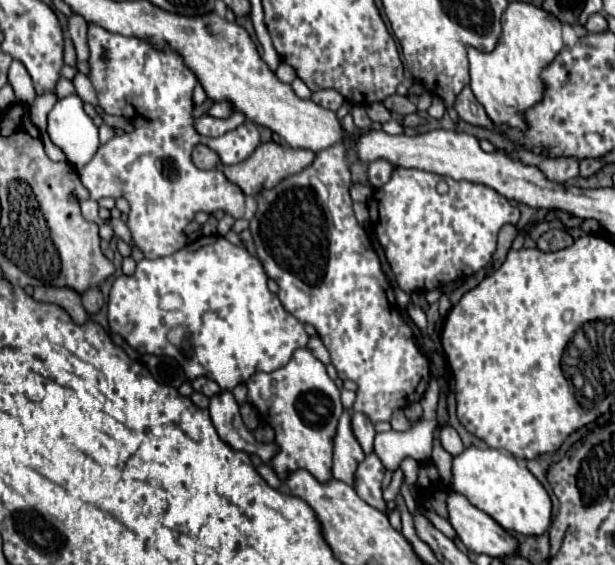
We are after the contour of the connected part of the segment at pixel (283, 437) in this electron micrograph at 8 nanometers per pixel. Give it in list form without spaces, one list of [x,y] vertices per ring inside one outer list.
[[[300,348],[292,354],[284,368],[270,374],[254,374],[246,386],[250,404],[276,432],[274,444],[278,452],[272,460],[268,460],[268,466],[276,472],[276,476],[286,480],[296,470],[308,470],[318,482],[330,482],[334,436],[344,408],[340,404],[340,390],[326,374],[324,364],[310,350]]]

